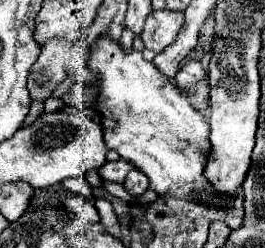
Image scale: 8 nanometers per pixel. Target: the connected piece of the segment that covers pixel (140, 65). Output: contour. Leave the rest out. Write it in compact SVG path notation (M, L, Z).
M107 37L95 43L89 67L95 73L99 73L101 93L97 101L97 111L101 115L107 147L117 151L123 159L131 161L139 171L143 171L149 177L149 189L153 189L159 195L173 195L177 199L225 205L227 201L215 195L215 191L203 177L203 169L209 155L209 123L203 113L191 107L191 103L179 91L179 87L171 79L165 79L165 75L157 67L153 67L151 61L145 61L139 51L125 53L119 43Z

